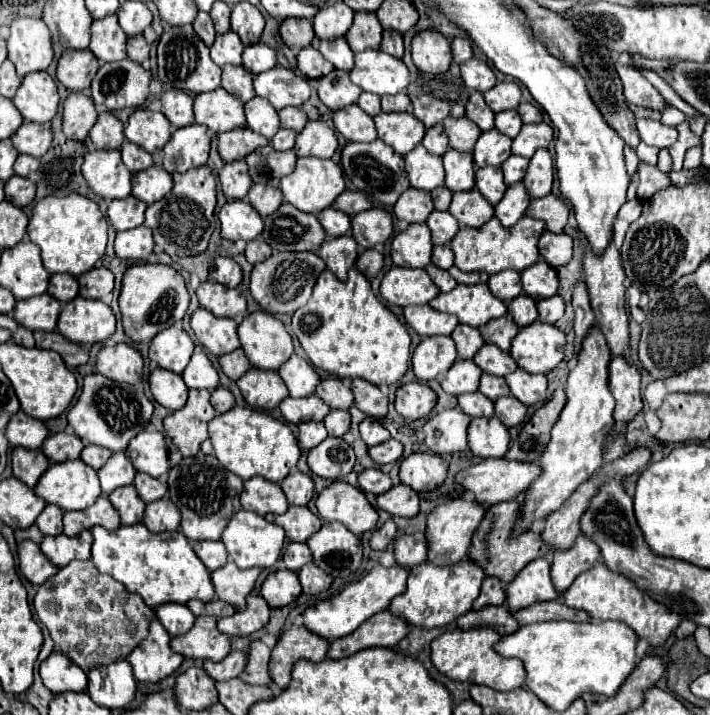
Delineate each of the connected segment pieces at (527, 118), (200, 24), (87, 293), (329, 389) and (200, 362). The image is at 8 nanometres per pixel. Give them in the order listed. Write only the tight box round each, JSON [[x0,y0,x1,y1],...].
[[518,102,542,124],[194,12,216,46],[78,266,114,298],[316,378,354,410],[182,350,218,390]]

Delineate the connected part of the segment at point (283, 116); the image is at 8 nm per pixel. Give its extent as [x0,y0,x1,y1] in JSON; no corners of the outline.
[278,108,308,132]

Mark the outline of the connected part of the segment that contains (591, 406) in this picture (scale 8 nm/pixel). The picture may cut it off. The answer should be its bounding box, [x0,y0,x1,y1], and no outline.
[516,324,614,534]

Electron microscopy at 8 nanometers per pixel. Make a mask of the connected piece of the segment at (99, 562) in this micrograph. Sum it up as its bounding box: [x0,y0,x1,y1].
[92,524,214,608]

